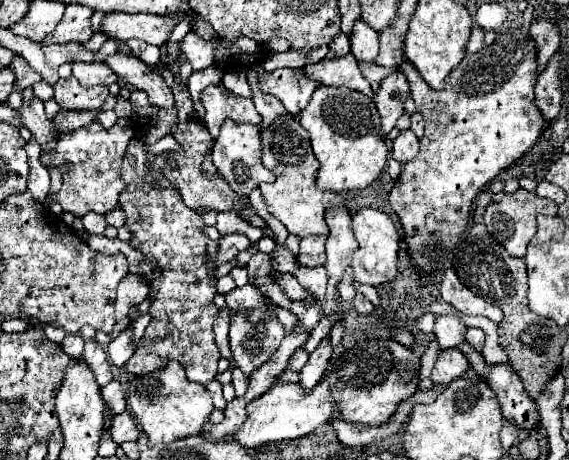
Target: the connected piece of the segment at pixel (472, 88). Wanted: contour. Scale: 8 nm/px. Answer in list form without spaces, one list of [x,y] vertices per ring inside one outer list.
[[[509,28],[499,38],[475,54],[467,54],[463,62],[447,76],[447,88],[441,92],[431,90],[411,62],[403,62],[399,70],[407,74],[411,86],[411,98],[425,120],[425,136],[419,140],[419,154],[403,166],[401,178],[389,194],[393,212],[399,216],[405,228],[405,242],[413,262],[421,274],[443,274],[443,264],[449,252],[457,246],[469,222],[469,210],[479,192],[513,162],[525,156],[541,138],[545,118],[535,106],[535,82],[537,82],[537,58],[533,38],[521,36],[519,28]]]

